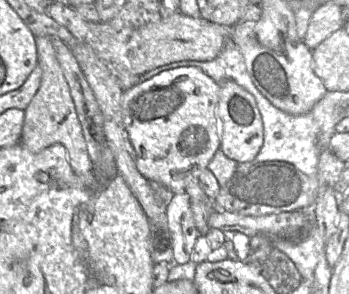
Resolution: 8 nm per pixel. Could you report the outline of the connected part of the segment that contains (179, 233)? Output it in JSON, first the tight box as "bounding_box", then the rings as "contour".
{"bounding_box":[167,192,200,264],"contour":[[[178,192],[167,204],[167,226],[173,240],[173,263],[175,264],[191,261],[194,245],[200,235],[195,226],[190,202],[186,192]]]}

